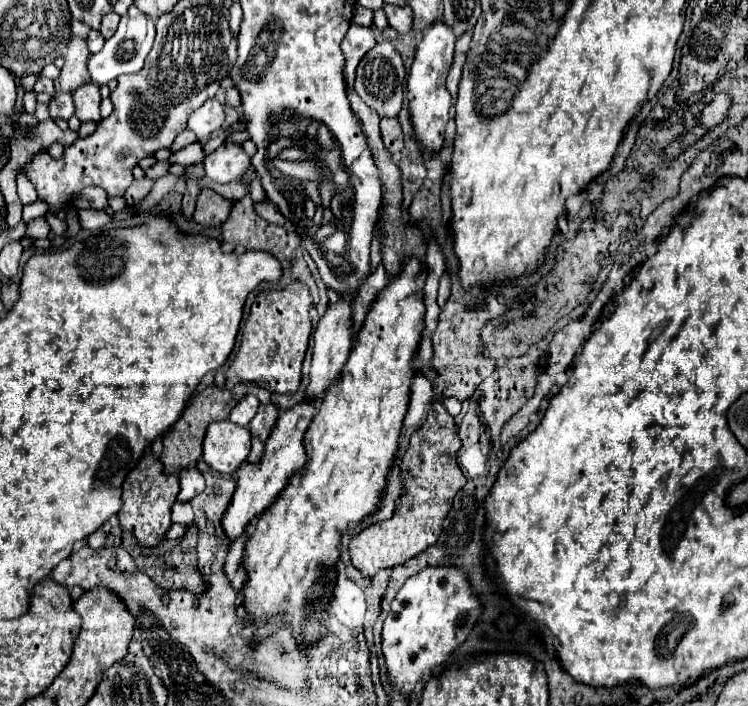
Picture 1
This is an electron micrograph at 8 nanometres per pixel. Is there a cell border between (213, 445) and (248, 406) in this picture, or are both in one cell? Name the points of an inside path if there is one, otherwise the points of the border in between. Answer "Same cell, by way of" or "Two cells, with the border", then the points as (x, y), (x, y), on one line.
Two cells, with the border (229, 419), (230, 422), (233, 422), (234, 424), (248, 427)

